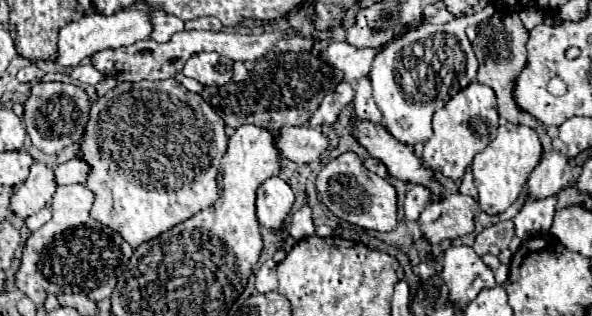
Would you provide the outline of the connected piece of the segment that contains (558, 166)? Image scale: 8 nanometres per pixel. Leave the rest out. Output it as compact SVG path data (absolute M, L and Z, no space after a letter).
M552 151L532 169L526 181L526 197L534 201L552 197L560 189L568 187L570 181L572 181L572 167L568 165L568 159L558 151Z

